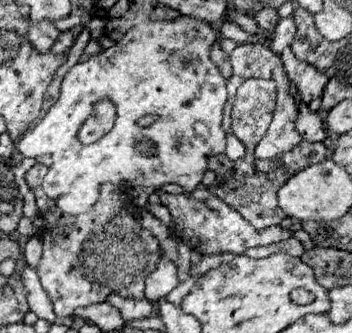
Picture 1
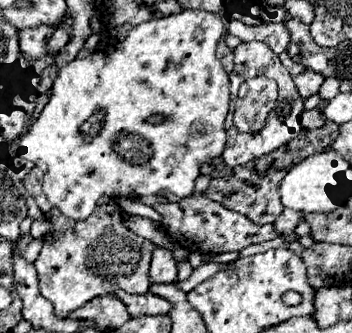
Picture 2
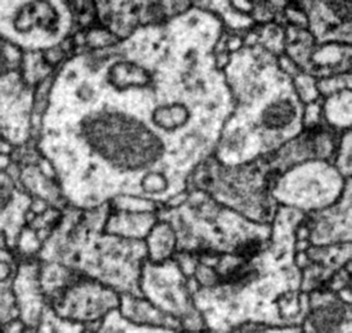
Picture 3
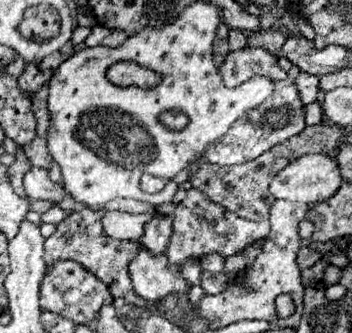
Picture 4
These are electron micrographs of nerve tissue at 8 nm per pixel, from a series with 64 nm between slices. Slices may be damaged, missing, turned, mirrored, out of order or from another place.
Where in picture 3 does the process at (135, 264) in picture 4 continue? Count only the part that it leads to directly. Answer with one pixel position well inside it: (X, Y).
(163, 284)

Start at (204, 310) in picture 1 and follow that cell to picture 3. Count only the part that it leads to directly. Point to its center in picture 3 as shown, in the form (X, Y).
(251, 295)

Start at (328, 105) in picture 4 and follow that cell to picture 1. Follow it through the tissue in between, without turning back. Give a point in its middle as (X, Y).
(344, 117)

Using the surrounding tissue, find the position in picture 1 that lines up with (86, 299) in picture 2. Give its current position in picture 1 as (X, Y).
(85, 300)

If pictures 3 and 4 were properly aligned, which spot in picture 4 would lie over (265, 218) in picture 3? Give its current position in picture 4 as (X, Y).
(263, 216)

